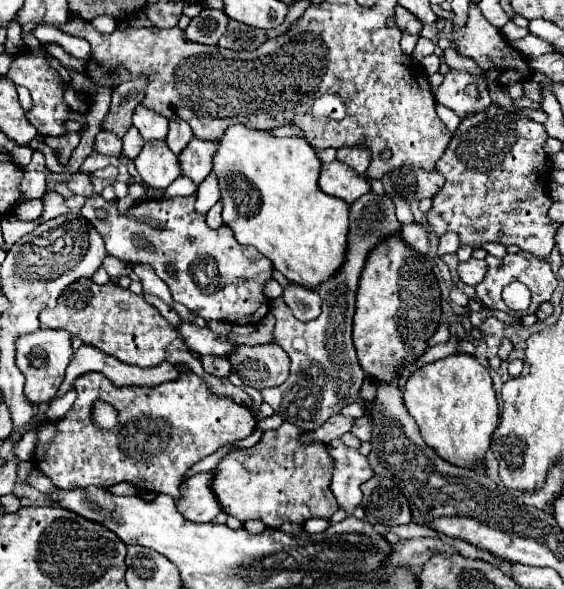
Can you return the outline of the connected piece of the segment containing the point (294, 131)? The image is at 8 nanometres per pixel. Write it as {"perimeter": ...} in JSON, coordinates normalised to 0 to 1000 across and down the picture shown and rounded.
{"perimeter":[[[516,212],[488,216],[488,219],[484,219],[484,229],[491,229],[491,233],[534,233],[534,236],[541,236],[541,239],[544,239],[541,222],[537,222],[537,219],[530,219],[530,216],[516,216]]]}

